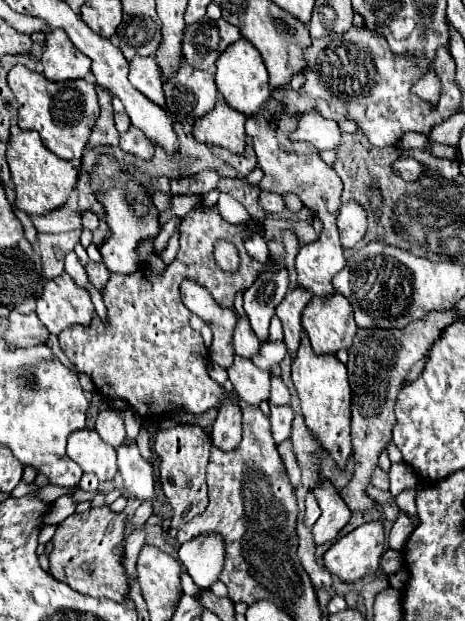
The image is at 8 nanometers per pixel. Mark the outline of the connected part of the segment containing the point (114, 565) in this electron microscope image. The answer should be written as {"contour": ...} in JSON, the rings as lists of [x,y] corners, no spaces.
{"contour":[[[108,506],[90,508],[88,512],[68,516],[58,526],[52,538],[54,550],[50,554],[50,574],[82,594],[122,602],[124,596],[128,594],[126,574],[120,564],[126,532],[124,518],[126,518],[124,512],[114,514]]]}

